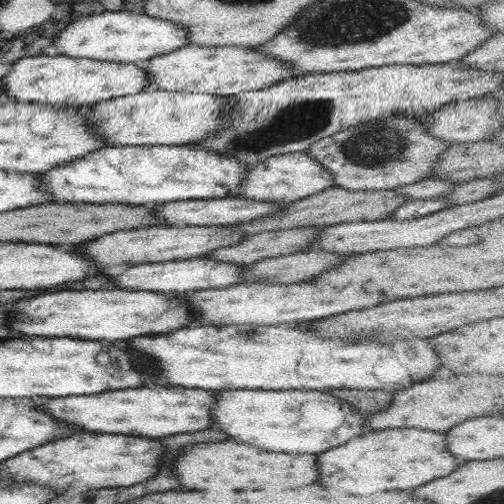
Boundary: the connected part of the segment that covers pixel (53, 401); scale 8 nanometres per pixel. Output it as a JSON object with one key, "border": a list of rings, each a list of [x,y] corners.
{"border":[[[144,386],[122,388],[90,396],[62,396],[40,398],[38,407],[44,407],[59,422],[74,424],[88,432],[128,434],[128,436],[173,436],[184,432],[206,430],[212,426],[210,410],[216,404],[217,391],[178,386]]]}

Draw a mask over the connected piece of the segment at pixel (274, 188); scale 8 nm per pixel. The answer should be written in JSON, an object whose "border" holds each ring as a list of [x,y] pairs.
{"border":[[[300,151],[276,155],[254,164],[246,180],[238,188],[238,197],[282,204],[299,201],[330,187],[334,187],[334,177],[330,175],[330,169],[318,163],[306,151]]]}

